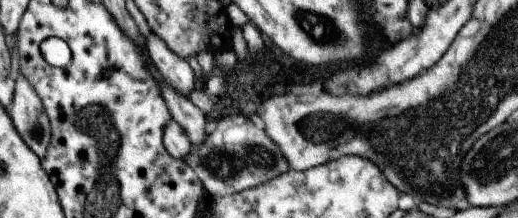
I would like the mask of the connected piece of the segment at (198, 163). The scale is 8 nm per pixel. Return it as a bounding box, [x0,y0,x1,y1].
[183,114,290,201]

